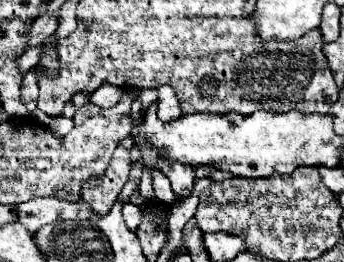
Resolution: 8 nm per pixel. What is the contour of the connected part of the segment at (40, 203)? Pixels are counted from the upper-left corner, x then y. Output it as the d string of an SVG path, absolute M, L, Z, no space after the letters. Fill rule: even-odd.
M34 198L30 202L18 204L20 224L30 232L38 232L44 224L56 220L88 220L94 210L86 200L60 200L60 198Z

